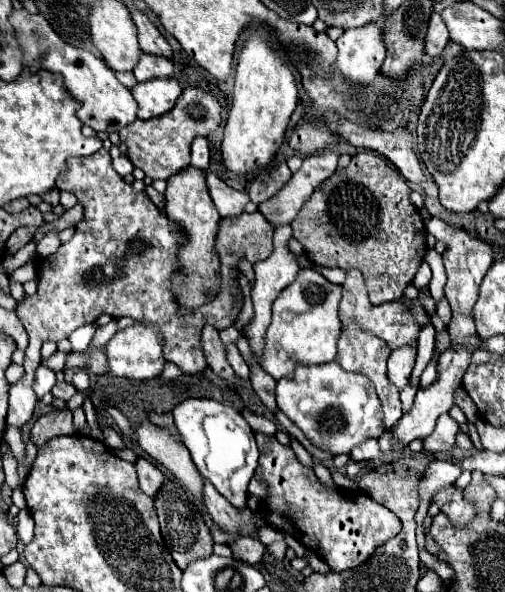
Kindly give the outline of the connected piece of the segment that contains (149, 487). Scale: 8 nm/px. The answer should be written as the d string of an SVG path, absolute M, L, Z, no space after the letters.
M142 457L136 459L134 467L136 467L136 473L138 473L140 489L142 489L146 495L154 497L154 495L158 493L158 489L164 485L166 475L160 471L160 467L156 467L154 463L150 463L150 461L142 459Z

